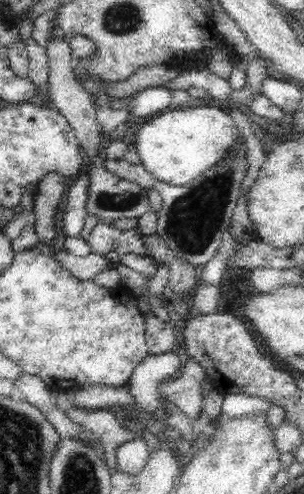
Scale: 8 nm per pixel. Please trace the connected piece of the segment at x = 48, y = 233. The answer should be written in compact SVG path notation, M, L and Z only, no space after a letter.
M56 171L47 172L38 181L39 194L35 205L35 232L37 234L39 248L46 254L53 253L54 246L54 212L60 205L60 199L64 194L64 175Z

